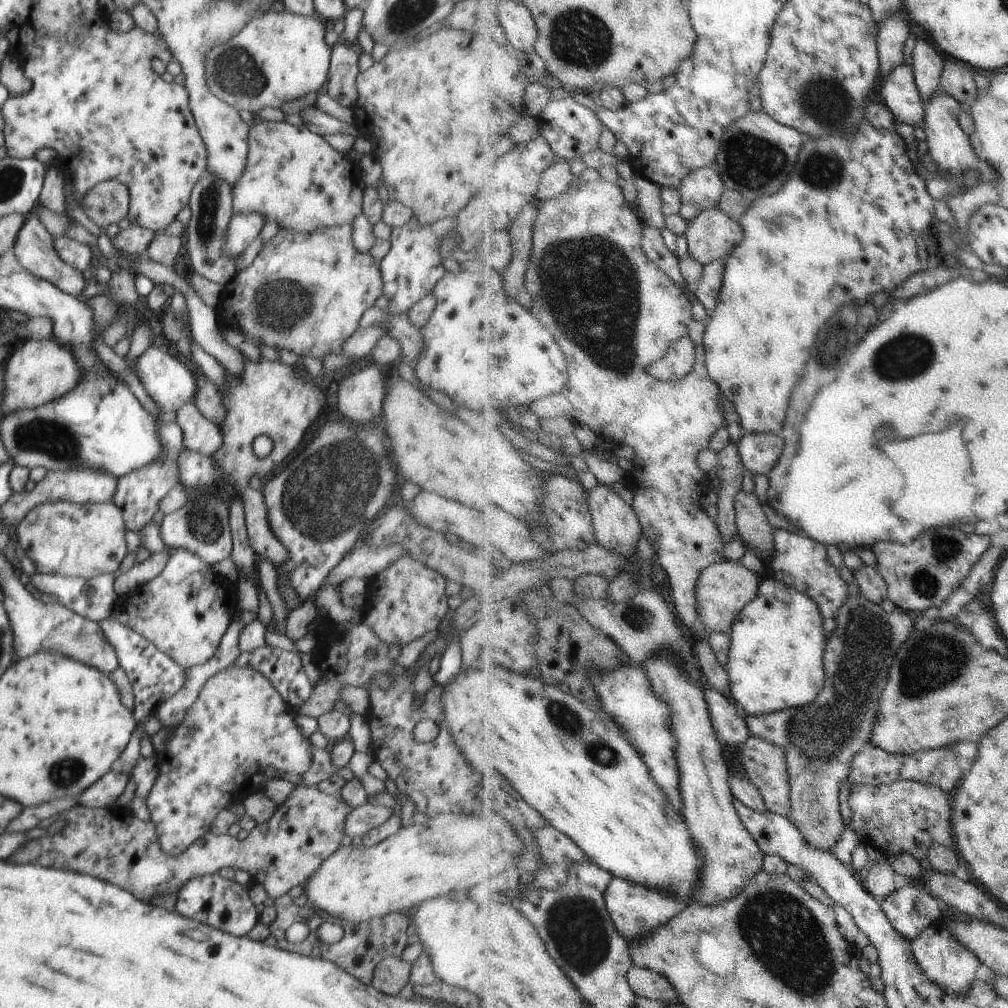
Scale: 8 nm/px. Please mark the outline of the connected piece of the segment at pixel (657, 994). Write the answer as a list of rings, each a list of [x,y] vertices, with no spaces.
[[[635,964],[628,973],[628,977],[638,996],[644,996],[650,1000],[668,1001],[671,1004],[681,1002],[680,992],[672,984],[672,980],[668,976],[656,972],[656,970]]]

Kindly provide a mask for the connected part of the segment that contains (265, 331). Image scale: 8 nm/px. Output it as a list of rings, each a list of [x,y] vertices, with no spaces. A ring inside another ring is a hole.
[[[351,224],[304,233],[284,228],[264,244],[251,265],[236,271],[233,280],[224,286],[217,314],[219,323],[238,326],[246,341],[321,359],[328,354],[342,353],[342,344],[359,331],[362,314],[382,294],[380,265],[370,254],[354,247]]]

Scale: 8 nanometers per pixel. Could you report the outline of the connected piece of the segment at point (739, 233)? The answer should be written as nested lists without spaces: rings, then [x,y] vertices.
[[[720,208],[703,212],[691,221],[686,235],[690,256],[705,267],[730,258],[745,242],[745,228]]]

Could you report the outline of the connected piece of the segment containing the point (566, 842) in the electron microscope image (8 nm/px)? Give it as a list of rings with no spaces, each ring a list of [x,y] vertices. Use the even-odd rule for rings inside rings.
[[[552,824],[537,831],[536,835],[542,846],[541,854],[544,856],[546,868],[536,872],[530,885],[520,886],[522,890],[558,890],[574,863],[592,862],[590,856],[582,850],[582,846],[578,846],[573,838]]]

